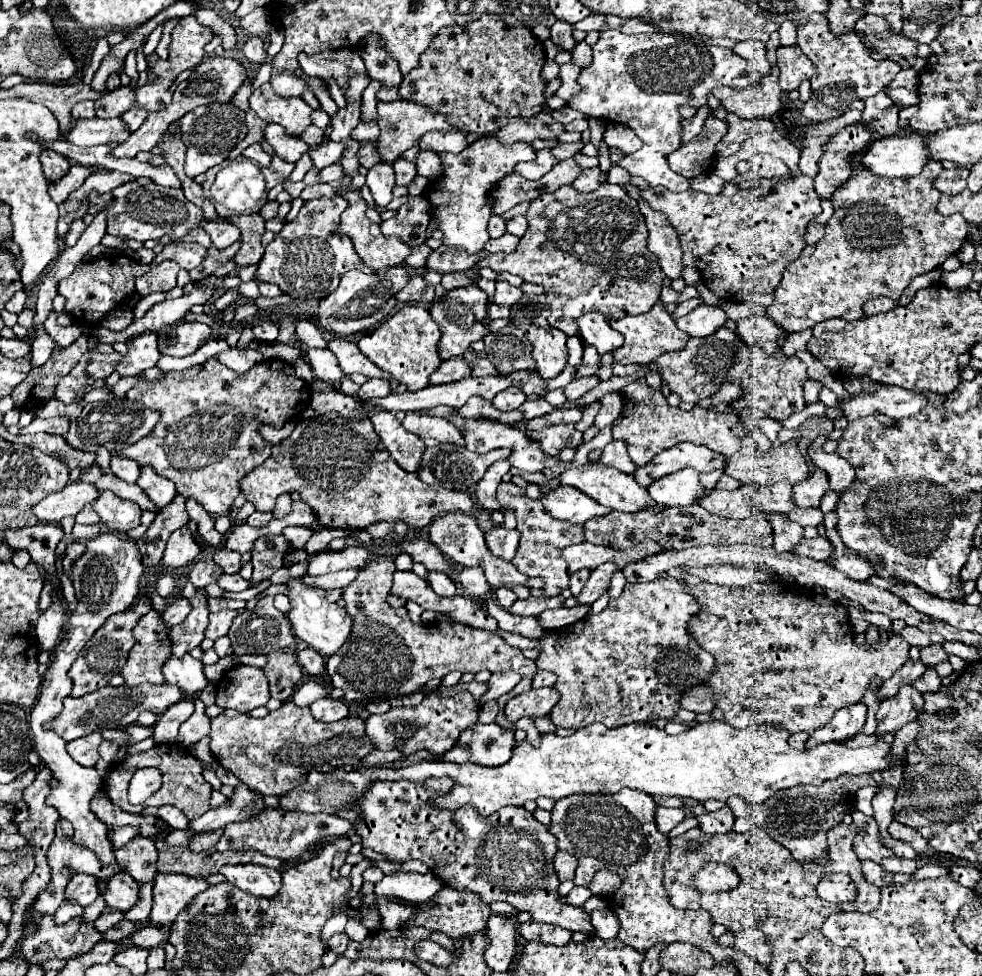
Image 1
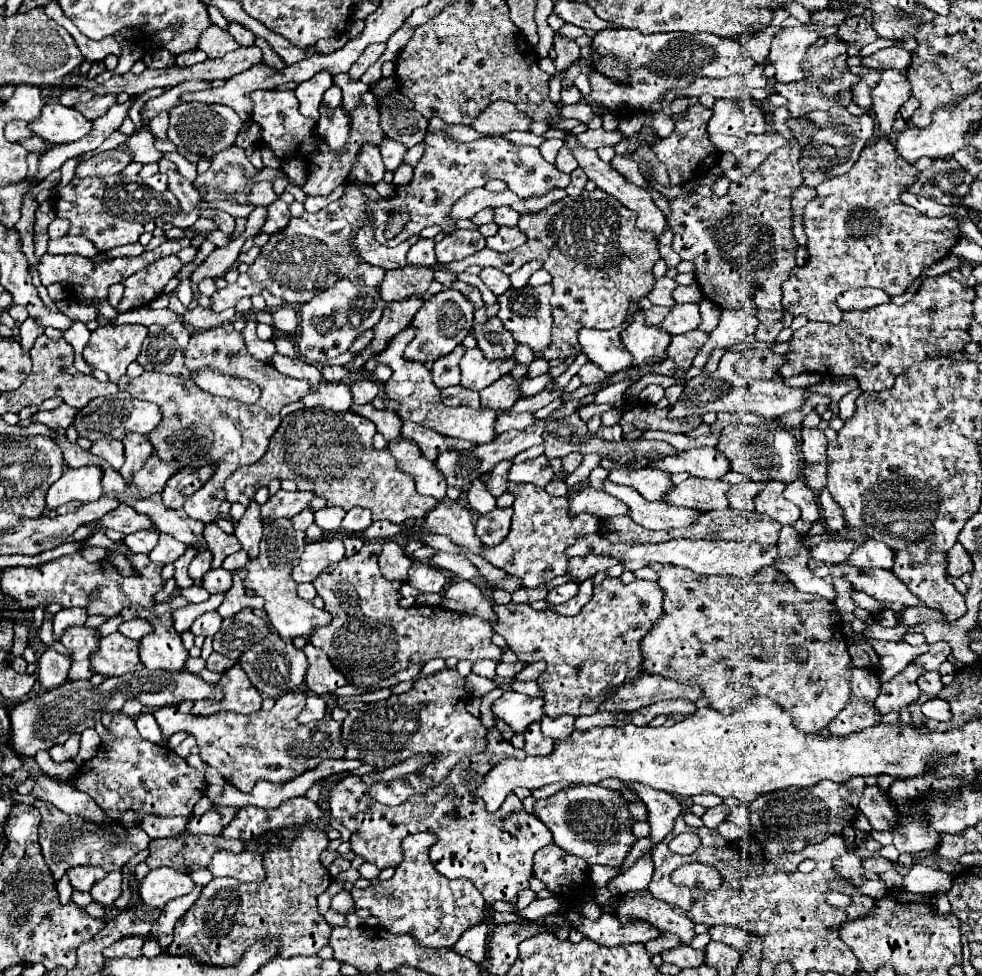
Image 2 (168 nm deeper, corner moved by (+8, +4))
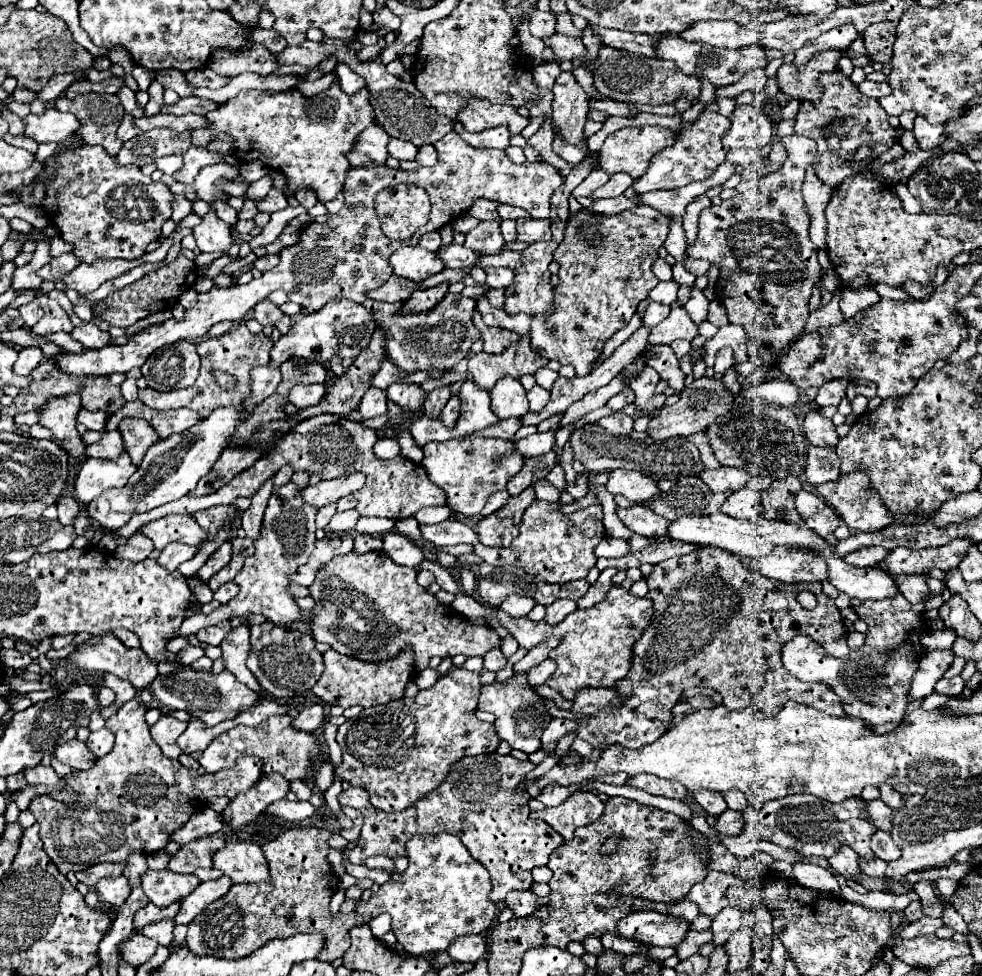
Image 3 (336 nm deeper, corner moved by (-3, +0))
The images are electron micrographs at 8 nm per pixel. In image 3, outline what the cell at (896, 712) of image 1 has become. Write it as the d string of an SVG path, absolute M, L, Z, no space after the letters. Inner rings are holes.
M952 649L928 651L928 653L920 659L920 667L918 667L918 671L916 671L914 679L912 679L910 701L932 695L936 681L948 671L952 659L954 659Z

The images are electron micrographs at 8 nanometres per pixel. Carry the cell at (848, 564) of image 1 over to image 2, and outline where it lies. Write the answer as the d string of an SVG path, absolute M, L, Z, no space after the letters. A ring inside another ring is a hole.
M865 539L847 557L845 565L857 567L857 569L873 569L873 567L891 569L893 567L893 551L883 541Z

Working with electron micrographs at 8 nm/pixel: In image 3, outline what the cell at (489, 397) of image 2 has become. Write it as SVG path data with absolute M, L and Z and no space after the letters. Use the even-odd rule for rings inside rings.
M502 377L502 379L498 379L496 385L490 391L490 399L492 399L490 409L500 419L522 417L524 413L528 413L526 391L520 385L520 381L514 379L514 377Z

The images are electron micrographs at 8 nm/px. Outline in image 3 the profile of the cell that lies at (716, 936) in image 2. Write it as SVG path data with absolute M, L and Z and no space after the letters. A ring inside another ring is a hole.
M734 907L722 909L714 919L712 919L712 933L714 933L714 945L724 945L728 937L742 927L750 927L754 923L752 911L742 911Z

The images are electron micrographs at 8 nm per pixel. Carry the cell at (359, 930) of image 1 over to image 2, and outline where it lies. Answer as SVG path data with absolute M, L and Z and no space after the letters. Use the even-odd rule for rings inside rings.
M343 889L341 893L337 893L333 899L331 899L331 909L337 911L337 913L353 913L355 911L355 905L353 905L353 899L351 899L351 893L347 889Z

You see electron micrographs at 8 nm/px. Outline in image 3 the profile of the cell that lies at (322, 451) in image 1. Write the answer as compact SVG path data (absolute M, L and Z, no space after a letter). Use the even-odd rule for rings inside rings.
M318 415L318 417L310 417L306 421L300 421L300 425L294 425L284 439L280 439L274 449L260 457L260 461L256 461L252 467L248 467L244 473L238 473L230 483L226 483L224 487L220 487L216 493L206 495L206 497L182 497L174 503L156 507L144 515L136 515L132 517L122 529L118 529L116 533L106 531L104 537L98 543L98 549L102 551L114 551L116 549L116 539L118 537L130 537L134 531L140 529L140 525L146 525L154 519L166 517L170 513L196 513L200 509L206 507L214 507L214 505L230 505L236 497L252 497L252 493L256 493L256 489L270 479L282 465L292 463L296 471L308 471L310 475L318 473L324 477L342 477L344 473L352 473L352 471L362 471L366 475L366 485L364 489L356 491L356 499L358 499L358 513L360 515L374 515L374 517L388 517L388 519L406 519L412 517L418 509L428 507L428 505L446 505L446 497L444 491L438 485L432 485L432 481L428 481L428 475L424 473L424 467L418 463L412 463L404 457L394 457L388 461L382 461L374 455L374 443L378 441L376 431L372 429L364 429L360 423L344 419L340 415Z

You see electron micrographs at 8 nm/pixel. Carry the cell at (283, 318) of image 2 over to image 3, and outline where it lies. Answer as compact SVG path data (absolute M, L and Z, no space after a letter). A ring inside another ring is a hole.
M262 299L260 303L254 305L254 319L260 325L274 325L284 313L280 311L278 305L274 305L270 299Z

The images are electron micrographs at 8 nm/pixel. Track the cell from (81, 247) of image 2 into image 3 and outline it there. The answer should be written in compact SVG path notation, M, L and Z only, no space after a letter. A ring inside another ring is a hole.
M54 237L54 239L50 241L50 255L52 255L52 257L58 257L58 255L62 255L62 253L72 253L72 247L70 247L68 243L64 243L60 237Z

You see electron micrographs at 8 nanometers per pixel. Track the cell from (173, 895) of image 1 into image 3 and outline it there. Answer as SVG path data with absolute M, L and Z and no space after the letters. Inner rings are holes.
M148 869L142 875L142 889L146 897L158 907L168 907L170 903L188 897L198 885L200 879L196 875L182 875L170 869L164 871Z

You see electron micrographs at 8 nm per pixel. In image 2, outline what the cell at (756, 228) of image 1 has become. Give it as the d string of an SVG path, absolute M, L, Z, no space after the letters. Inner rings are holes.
M791 139L785 147L771 153L759 169L749 175L741 183L731 183L729 191L723 197L701 197L693 191L681 193L675 199L669 199L671 213L667 217L669 229L673 231L673 251L679 253L681 259L695 263L695 279L705 293L705 299L713 301L721 309L745 309L757 317L761 317L759 331L765 333L765 341L775 341L777 333L783 329L779 325L783 317L781 309L781 283L789 277L789 269L795 265L795 247L791 225L793 225L793 209L791 197L797 187L803 185L803 175L799 167L801 147L795 139Z

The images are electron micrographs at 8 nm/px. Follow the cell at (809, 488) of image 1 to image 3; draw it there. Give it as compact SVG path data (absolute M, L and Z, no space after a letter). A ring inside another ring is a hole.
M802 489L798 493L796 509L798 509L800 517L806 521L806 525L822 537L834 533L834 529L838 529L842 525L840 517L834 513L834 509L830 509L818 495L814 495L810 491Z

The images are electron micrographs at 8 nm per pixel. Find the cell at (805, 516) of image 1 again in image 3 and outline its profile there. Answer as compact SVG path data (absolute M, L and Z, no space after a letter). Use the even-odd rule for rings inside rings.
M786 477L786 479L774 481L768 489L760 493L762 517L800 525L802 517L796 513L796 507L794 507L794 499L800 489L802 489L802 483L798 481L798 477Z

